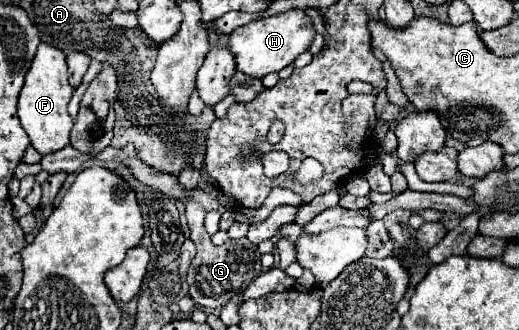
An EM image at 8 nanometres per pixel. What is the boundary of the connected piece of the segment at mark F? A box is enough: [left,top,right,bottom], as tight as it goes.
[18,43,74,155]

